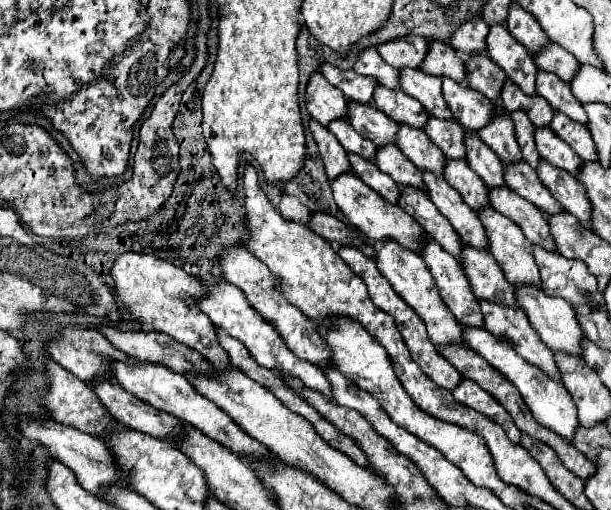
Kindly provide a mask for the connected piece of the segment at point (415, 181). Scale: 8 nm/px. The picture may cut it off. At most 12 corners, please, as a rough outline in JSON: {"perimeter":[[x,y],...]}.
{"perimeter":[[397,145],[377,149],[375,165],[401,187],[425,191],[423,173]]}

